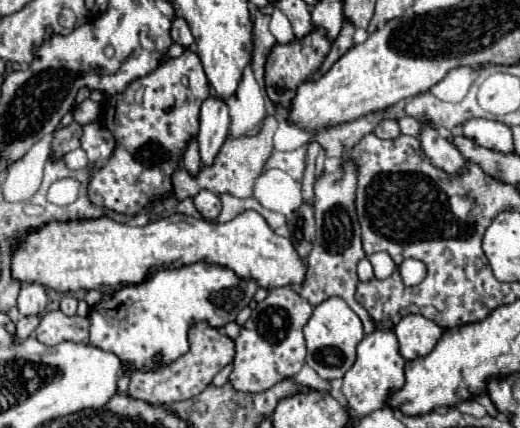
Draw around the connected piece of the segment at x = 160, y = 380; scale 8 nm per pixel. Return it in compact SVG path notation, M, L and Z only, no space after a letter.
M204 320L190 326L188 342L190 342L190 350L184 356L176 358L172 364L158 364L156 368L136 370L130 378L130 390L128 390L130 396L140 398L148 404L162 404L162 406L194 398L196 394L200 394L212 382L212 378L226 364L232 362L234 352L236 352L234 350L234 340L228 338L220 328L212 328Z

